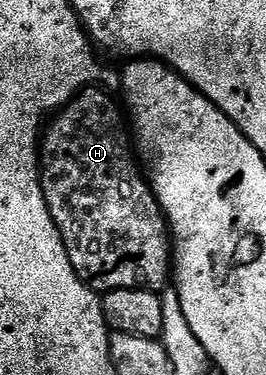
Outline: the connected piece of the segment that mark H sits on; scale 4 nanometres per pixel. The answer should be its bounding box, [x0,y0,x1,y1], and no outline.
[39,89,171,293]

